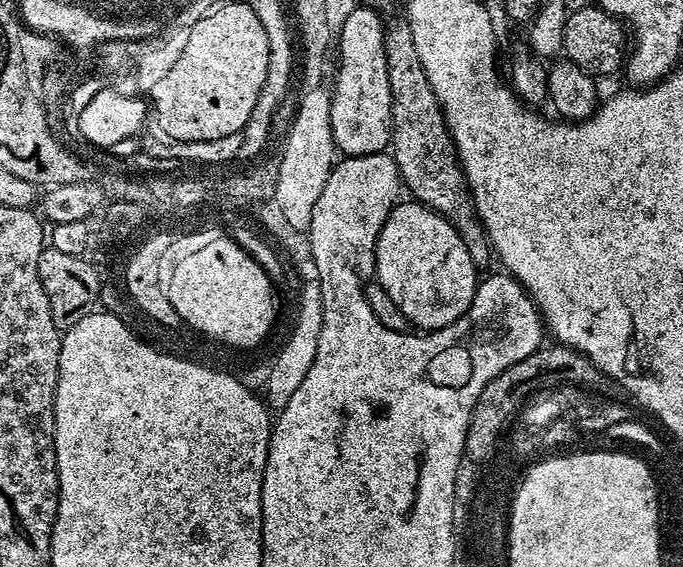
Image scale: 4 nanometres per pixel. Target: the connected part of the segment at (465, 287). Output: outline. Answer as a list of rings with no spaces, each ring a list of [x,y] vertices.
[[[404,202],[397,203],[393,208],[390,218],[386,218],[386,222],[380,231],[380,237],[376,239],[376,271],[374,273],[375,279],[383,286],[386,293],[397,304],[398,310],[405,315],[407,323],[414,326],[417,324],[417,329],[420,330],[435,330],[437,328],[444,328],[448,324],[453,324],[456,319],[462,314],[466,314],[466,310],[470,306],[470,302],[476,293],[476,286],[478,283],[478,270],[474,266],[474,262],[470,262],[470,254],[466,250],[466,246],[462,246],[462,238],[458,238],[458,234],[454,230],[454,226],[450,226],[448,220],[442,219],[437,212],[419,202]]]

